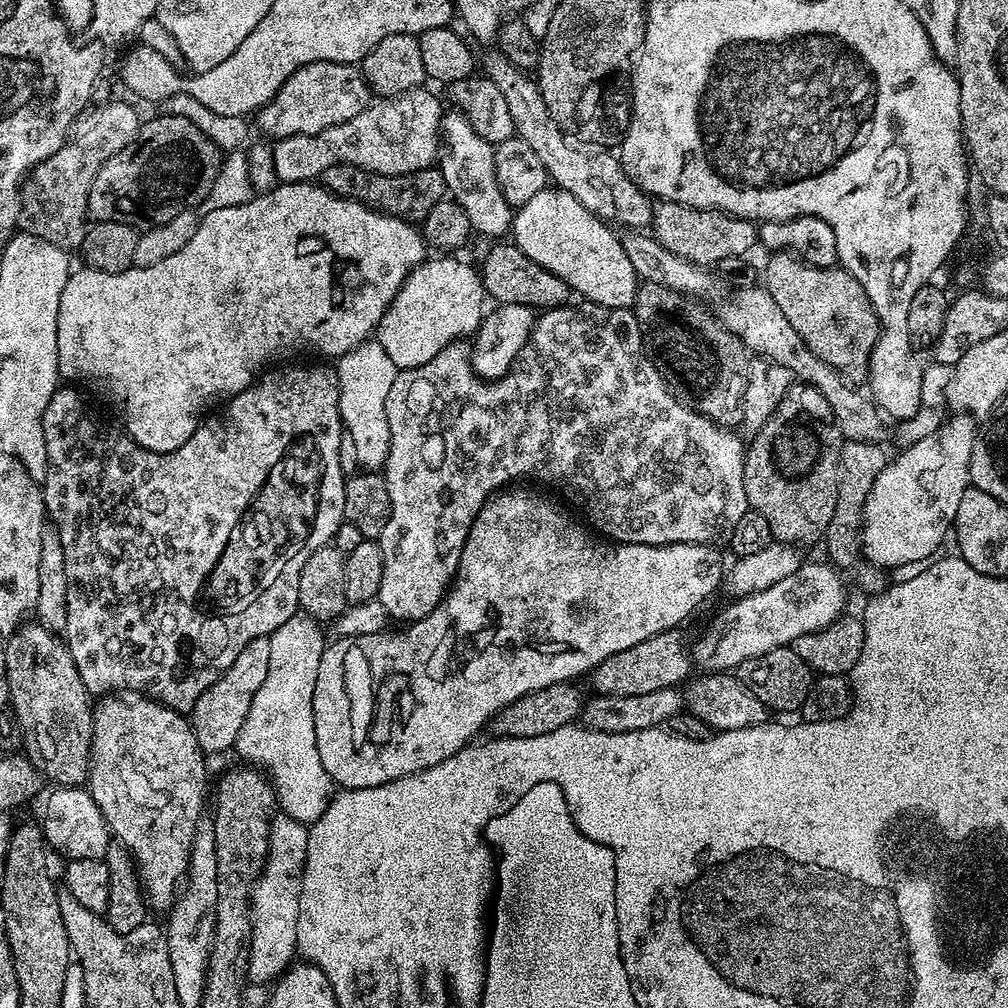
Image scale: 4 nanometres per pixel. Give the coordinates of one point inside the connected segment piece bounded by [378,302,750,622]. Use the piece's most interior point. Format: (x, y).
(584, 407)

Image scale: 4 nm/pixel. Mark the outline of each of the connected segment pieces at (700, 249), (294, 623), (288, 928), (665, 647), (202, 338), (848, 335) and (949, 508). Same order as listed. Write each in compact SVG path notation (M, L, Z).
M673 200L659 201L653 207L650 232L678 258L705 266L719 266L722 258L747 257L747 252L758 244L758 228L753 221L710 208L691 208Z
M297 614L268 637L270 670L250 702L250 714L246 714L234 745L234 752L244 759L241 761L263 770L264 760L272 760L272 744L304 744L304 728L314 728L314 682L318 682L318 662L322 662L326 647L320 628L312 617Z
M285 814L273 819L268 830L268 859L252 885L250 915L252 945L248 948L248 977L256 984L271 985L293 963L298 934L298 902L306 866L309 825Z
M680 630L659 632L638 642L638 646L630 646L630 650L618 650L618 654L606 658L606 662L592 669L592 692L597 696L629 696L683 685L693 675L694 661L689 645L684 645L682 633Z
M277 183L253 195L252 199L242 205L228 206L200 216L200 225L198 230L194 230L194 238L190 238L190 242L186 242L186 246L178 250L178 254L170 254L170 258L162 258L162 262L154 262L154 266L149 268L133 266L124 272L99 272L96 268L84 266L81 267L81 272L73 271L66 282L66 290L62 290L62 302L58 302L60 375L68 382L76 382L72 380L78 379L79 376L84 380L93 380L108 392L113 406L120 411L120 416L124 419L123 431L127 432L134 442L138 442L138 446L151 452L178 450L178 446L182 446L192 437L209 409L249 388L273 363L271 360L275 356L280 356L283 352L316 351L324 356L339 358L369 339L379 328L380 319L386 314L390 302L404 285L408 273L417 264L423 264L426 259L424 253L426 240L417 229L415 232L412 228L415 227L409 221L400 220L396 216L385 216L384 213L375 212L356 200L346 200L342 196L336 196L319 183Z
M774 252L767 258L762 287L778 302L810 350L842 373L867 373L868 360L880 338L880 319L864 287L839 266L813 268L790 252Z
M971 415L951 418L926 438L900 450L904 452L889 459L878 474L862 517L863 559L869 564L885 570L903 564L916 566L919 560L927 561L941 551L940 543L953 527L963 492L970 487L968 467L978 435L977 421Z

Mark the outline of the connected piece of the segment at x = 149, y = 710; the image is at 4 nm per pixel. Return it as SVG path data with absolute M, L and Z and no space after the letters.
M109 694L95 701L92 708L92 759L88 770L86 788L91 793L98 810L102 810L102 818L106 818L109 833L123 846L125 853L134 861L136 871L140 873L140 882L144 889L147 903L153 909L171 909L173 900L178 895L178 889L188 874L188 859L194 842L194 834L198 822L202 819L204 808L204 791L208 788L208 772L204 769L205 753L201 752L196 735L192 729L189 717L183 712L175 712L166 708L156 700L150 700L143 694Z

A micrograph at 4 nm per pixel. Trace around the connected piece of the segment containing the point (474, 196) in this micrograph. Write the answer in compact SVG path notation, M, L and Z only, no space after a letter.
M459 110L445 111L442 116L442 155L438 160L440 173L444 175L447 195L456 202L469 219L473 233L504 238L509 235L513 205L506 202L496 177L496 149L474 130L474 126Z

